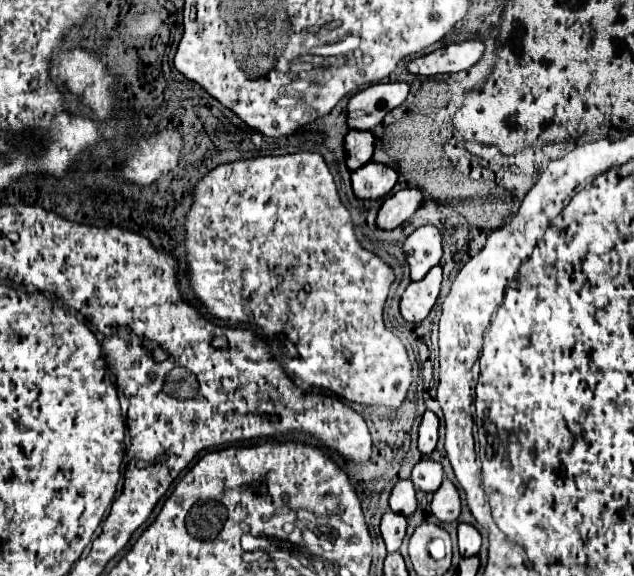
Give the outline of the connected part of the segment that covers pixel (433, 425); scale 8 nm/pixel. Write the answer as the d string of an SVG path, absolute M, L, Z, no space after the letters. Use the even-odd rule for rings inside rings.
M427 410L423 414L421 426L419 426L419 450L421 450L421 454L429 456L435 450L435 444L439 438L437 430L439 430L439 418L431 410Z

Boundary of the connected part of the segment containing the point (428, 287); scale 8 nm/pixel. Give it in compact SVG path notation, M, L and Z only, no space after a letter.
M433 266L423 280L411 282L401 298L401 316L407 322L421 322L427 318L441 288L441 266Z

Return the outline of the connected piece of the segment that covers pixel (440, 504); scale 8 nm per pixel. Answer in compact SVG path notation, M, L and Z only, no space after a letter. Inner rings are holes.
M447 478L439 486L439 490L433 494L431 510L439 518L439 522L443 522L443 524L451 524L451 522L455 522L459 518L461 498L459 498L457 488Z

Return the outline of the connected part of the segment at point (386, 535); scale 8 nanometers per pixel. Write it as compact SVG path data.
M387 512L381 518L381 536L385 540L385 546L387 546L389 554L393 554L401 548L401 542L405 538L405 530L407 530L405 516L395 514L395 512Z

